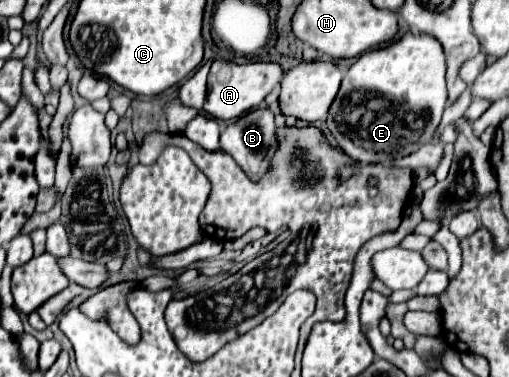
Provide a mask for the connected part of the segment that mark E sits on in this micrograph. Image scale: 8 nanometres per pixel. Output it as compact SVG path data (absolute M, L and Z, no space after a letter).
M406 34L386 48L362 54L342 78L326 126L336 144L356 162L384 164L428 144L446 108L446 64L432 36Z

